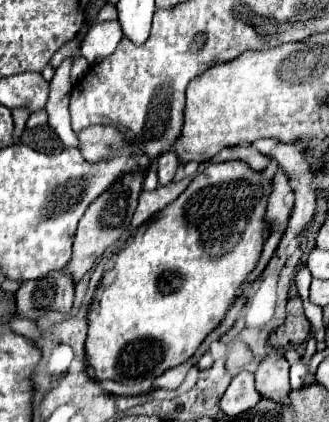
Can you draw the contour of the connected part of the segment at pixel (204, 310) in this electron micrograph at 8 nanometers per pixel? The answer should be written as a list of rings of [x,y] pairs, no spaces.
[[[231,160],[231,162],[221,162],[221,164],[209,164],[203,172],[199,172],[193,178],[193,182],[187,186],[187,190],[175,202],[171,202],[169,206],[165,206],[159,214],[155,214],[151,220],[147,220],[143,226],[137,228],[135,236],[117,254],[113,268],[109,268],[103,274],[101,286],[97,290],[97,300],[95,300],[93,308],[89,310],[89,334],[87,334],[85,350],[87,350],[87,364],[93,368],[93,372],[95,372],[93,378],[95,380],[115,380],[115,382],[155,380],[165,370],[187,362],[195,354],[195,350],[201,346],[201,342],[207,338],[207,334],[213,332],[221,324],[221,320],[225,318],[225,312],[235,302],[241,284],[247,280],[247,276],[257,266],[257,260],[259,260],[261,250],[263,250],[265,234],[267,234],[267,228],[269,228],[269,224],[265,222],[269,194],[271,194],[271,172],[267,172],[267,170],[255,172],[255,170],[251,170],[241,160]]]

